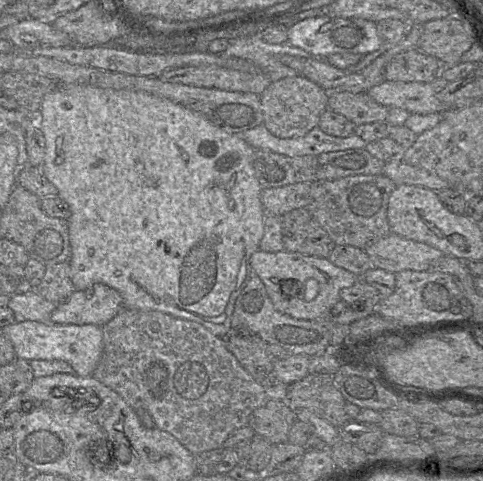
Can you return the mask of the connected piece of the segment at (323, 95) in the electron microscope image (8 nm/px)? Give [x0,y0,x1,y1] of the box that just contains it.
[261,75,328,138]

